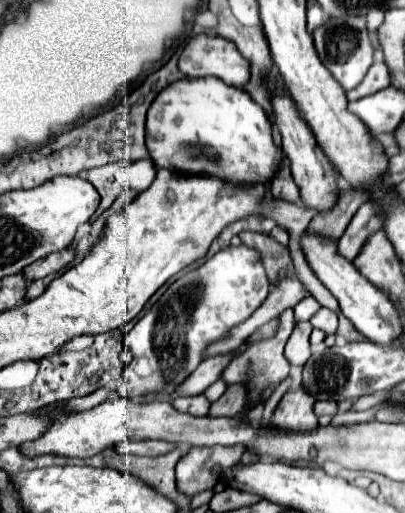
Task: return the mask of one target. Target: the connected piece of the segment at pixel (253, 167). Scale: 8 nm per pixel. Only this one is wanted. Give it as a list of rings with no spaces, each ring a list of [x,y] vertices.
[[[215,76],[209,78],[181,78],[157,94],[157,100],[147,112],[147,148],[155,166],[173,168],[189,174],[213,174],[237,184],[269,182],[281,162],[283,152],[271,138],[271,122],[263,108],[257,106],[243,88],[227,86]]]

